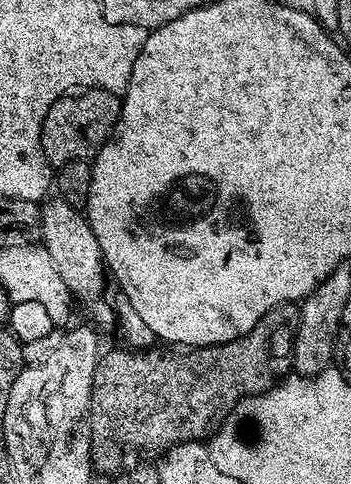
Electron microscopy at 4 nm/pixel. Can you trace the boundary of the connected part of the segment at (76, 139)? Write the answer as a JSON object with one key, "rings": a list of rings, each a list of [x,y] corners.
{"rings":[[[102,88],[81,90],[56,100],[43,118],[41,131],[41,149],[50,165],[60,166],[72,160],[92,161],[117,127],[117,119],[121,117],[121,102],[122,97],[118,93]]]}

